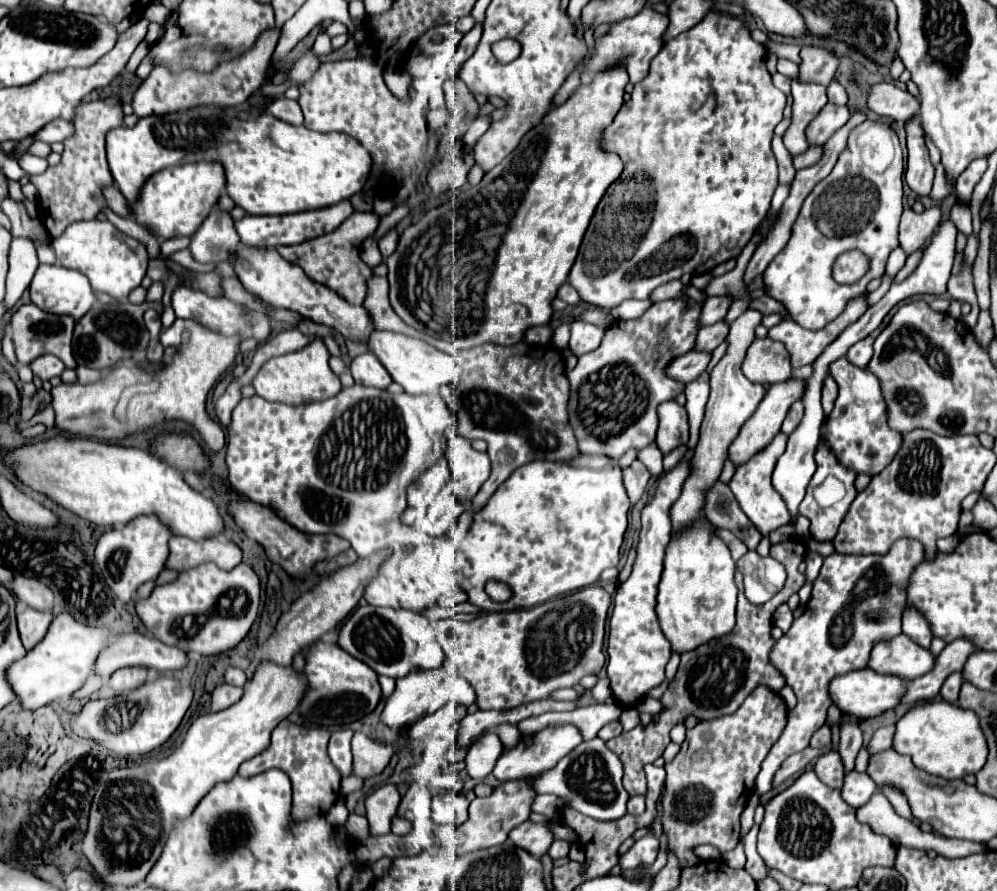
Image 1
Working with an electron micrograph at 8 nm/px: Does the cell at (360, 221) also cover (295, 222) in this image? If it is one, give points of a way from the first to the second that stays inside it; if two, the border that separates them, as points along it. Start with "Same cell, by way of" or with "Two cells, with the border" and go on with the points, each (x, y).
Two cells, with the border (276, 248), (297, 245), (308, 239), (315, 239), (323, 234), (331, 233), (355, 211)

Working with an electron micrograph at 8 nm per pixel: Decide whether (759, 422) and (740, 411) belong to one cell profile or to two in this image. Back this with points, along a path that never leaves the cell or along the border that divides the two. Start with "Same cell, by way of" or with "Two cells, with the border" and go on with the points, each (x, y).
Two cells, with the border (728, 456), (728, 449), (732, 441), (738, 436), (742, 425), (756, 411), (756, 407), (764, 398), (765, 389)

